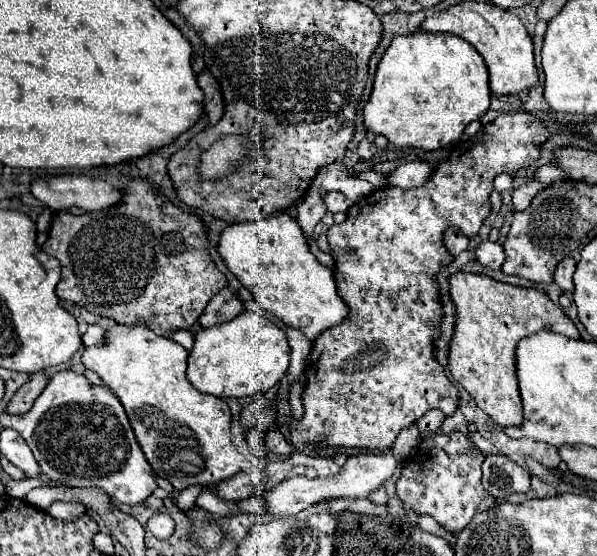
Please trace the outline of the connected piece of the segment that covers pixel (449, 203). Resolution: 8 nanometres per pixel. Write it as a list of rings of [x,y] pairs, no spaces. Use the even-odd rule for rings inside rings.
[[[502,113],[474,137],[458,143],[452,155],[436,167],[426,185],[416,189],[376,189],[348,209],[344,223],[334,223],[328,229],[330,255],[336,261],[334,281],[340,297],[350,307],[350,317],[312,343],[304,369],[306,387],[300,397],[304,415],[300,419],[290,415],[288,419],[290,443],[296,451],[316,457],[322,443],[330,447],[388,451],[396,435],[416,423],[426,411],[440,409],[448,417],[454,415],[458,407],[458,389],[444,375],[432,349],[432,341],[440,335],[438,323],[442,319],[434,275],[442,265],[452,261],[452,255],[442,245],[442,233],[446,227],[456,225],[464,235],[476,235],[482,221],[490,215],[488,195],[494,189],[494,177],[500,173],[516,175],[520,167],[532,165],[538,159],[538,143],[546,141],[550,133],[552,129],[546,129],[530,113]]]

